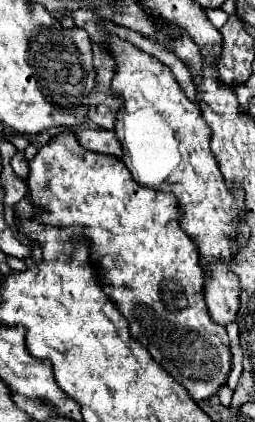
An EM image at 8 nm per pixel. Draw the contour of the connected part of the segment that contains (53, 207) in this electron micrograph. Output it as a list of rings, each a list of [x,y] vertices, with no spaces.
[[[69,130],[59,132],[35,154],[33,160],[29,160],[29,176],[25,184],[31,204],[39,210],[37,222],[61,228],[81,226],[81,234],[91,248],[91,260],[99,270],[97,274],[103,292],[117,304],[117,310],[129,322],[131,336],[149,350],[153,360],[161,364],[195,402],[213,396],[229,376],[231,352],[225,344],[225,328],[215,324],[205,308],[203,268],[197,262],[193,240],[189,240],[179,228],[181,210],[177,208],[177,200],[169,194],[149,192],[149,188],[137,186],[119,158],[81,148],[77,136]]]

